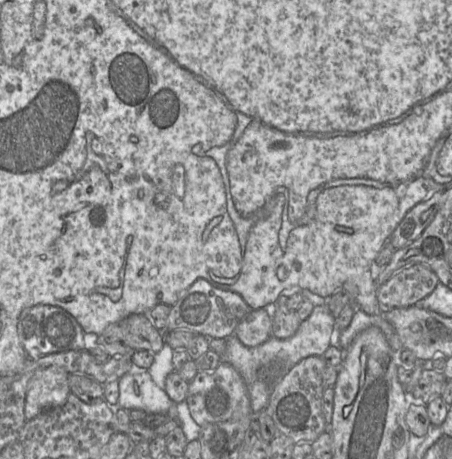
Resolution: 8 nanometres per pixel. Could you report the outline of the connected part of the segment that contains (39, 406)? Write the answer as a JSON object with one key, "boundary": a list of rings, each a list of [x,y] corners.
{"boundary":[[[60,367],[38,371],[28,384],[24,415],[26,421],[45,410],[63,405],[70,394],[69,373]]]}

